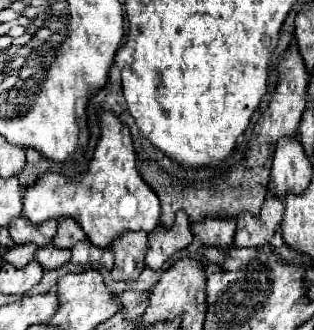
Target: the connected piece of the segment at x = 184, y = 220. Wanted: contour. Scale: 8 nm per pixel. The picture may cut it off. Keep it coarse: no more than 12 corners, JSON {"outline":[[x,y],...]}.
{"outline":[[178,213],[174,227],[150,233],[164,255],[176,255],[192,243],[190,221]]}

